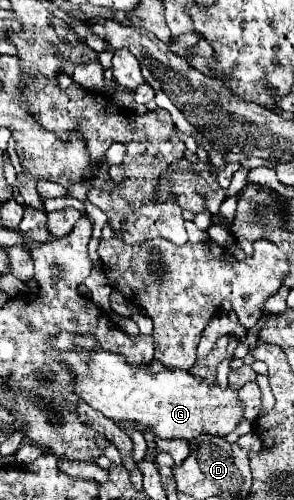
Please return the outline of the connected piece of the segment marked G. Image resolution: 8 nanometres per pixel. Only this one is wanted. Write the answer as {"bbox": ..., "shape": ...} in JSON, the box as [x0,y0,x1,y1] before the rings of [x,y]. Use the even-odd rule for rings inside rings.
{"bbox":[50,333,244,439],"shape":[[[60,333],[50,343],[62,353],[62,361],[70,365],[74,377],[78,377],[78,395],[82,395],[90,407],[116,423],[136,421],[140,423],[142,431],[152,427],[160,439],[194,439],[202,433],[226,437],[236,429],[244,415],[238,389],[232,389],[230,385],[220,387],[216,381],[196,379],[192,373],[182,369],[160,371],[156,375],[150,375],[148,369],[132,369],[124,357],[102,351],[92,337],[72,337],[70,333]],[[76,345],[90,351],[90,363],[84,363],[74,353]]]}

